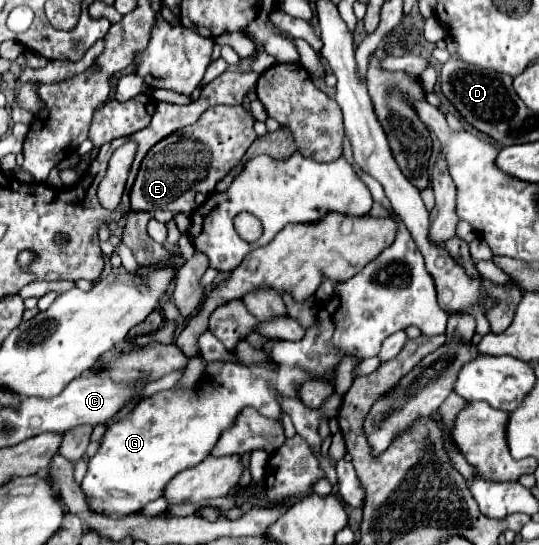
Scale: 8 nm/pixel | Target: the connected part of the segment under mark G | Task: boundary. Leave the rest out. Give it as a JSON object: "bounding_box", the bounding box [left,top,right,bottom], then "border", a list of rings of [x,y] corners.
{"bounding_box":[81,136,448,516],"border":[[[344,136],[343,139],[343,154],[347,161],[353,166],[355,172],[357,172],[358,176],[367,184],[369,188],[372,198],[374,201],[379,202],[387,208],[389,214],[398,220],[399,226],[399,234],[397,234],[397,240],[389,246],[389,248],[385,248],[375,260],[371,260],[361,272],[357,272],[355,276],[351,276],[349,280],[345,280],[345,282],[337,282],[335,284],[335,298],[331,298],[329,302],[325,302],[321,308],[319,308],[319,312],[317,312],[317,324],[313,324],[313,326],[309,326],[307,330],[305,330],[305,336],[301,338],[301,340],[297,340],[297,342],[273,342],[273,348],[267,352],[267,358],[277,366],[275,370],[267,370],[267,368],[261,368],[261,366],[247,366],[247,364],[233,364],[233,362],[227,362],[223,368],[221,368],[221,372],[217,374],[217,376],[213,376],[211,380],[207,380],[199,390],[197,390],[197,400],[191,400],[193,396],[191,396],[191,388],[179,388],[179,390],[163,390],[163,392],[157,392],[157,394],[153,394],[151,398],[145,398],[145,400],[141,400],[137,406],[135,406],[135,410],[133,412],[129,412],[127,416],[123,416],[119,422],[115,422],[113,426],[109,426],[107,428],[107,432],[105,432],[105,436],[103,436],[103,440],[101,440],[101,448],[97,450],[97,454],[89,460],[89,468],[87,468],[87,474],[85,474],[85,478],[83,478],[83,482],[81,482],[81,488],[83,488],[83,492],[89,496],[89,504],[91,504],[91,508],[95,510],[95,512],[105,512],[105,514],[109,514],[109,516],[125,516],[125,514],[131,514],[131,512],[137,512],[137,510],[141,510],[145,504],[149,504],[149,502],[153,502],[153,500],[157,500],[159,496],[163,496],[165,494],[165,486],[167,486],[167,482],[175,476],[175,474],[179,474],[181,470],[185,470],[185,468],[191,468],[191,466],[197,466],[207,454],[211,454],[211,450],[215,448],[215,444],[217,444],[217,440],[219,440],[219,436],[227,430],[227,428],[231,428],[233,424],[235,424],[235,420],[237,420],[237,416],[241,414],[241,410],[243,408],[255,408],[261,416],[273,416],[273,418],[281,418],[281,414],[283,414],[283,410],[281,410],[281,404],[279,404],[279,400],[277,400],[277,396],[275,394],[281,394],[281,396],[285,396],[285,398],[295,398],[295,400],[301,400],[299,398],[299,386],[301,384],[305,384],[307,380],[317,380],[317,378],[321,378],[321,376],[325,376],[327,372],[333,372],[339,364],[341,364],[341,360],[345,358],[345,356],[353,356],[353,358],[357,358],[359,362],[363,362],[363,360],[367,360],[367,358],[373,358],[373,356],[377,356],[379,352],[381,352],[381,344],[383,344],[383,340],[387,338],[387,336],[391,336],[391,334],[395,334],[395,332],[399,332],[399,330],[405,330],[405,328],[409,328],[409,326],[417,326],[419,330],[425,336],[439,336],[439,334],[445,334],[445,328],[447,328],[448,314],[445,314],[441,308],[439,308],[439,304],[437,304],[437,300],[435,300],[435,284],[433,284],[433,278],[429,276],[429,272],[427,272],[427,268],[425,268],[425,262],[423,262],[423,256],[421,256],[421,252],[419,252],[419,248],[417,248],[417,244],[413,242],[413,238],[409,236],[409,232],[407,232],[407,228],[403,226],[401,220],[395,216],[391,210],[391,204],[387,197],[385,196],[385,192],[383,187],[377,180],[373,177],[365,174],[363,170],[361,170],[360,166],[358,166],[353,159],[352,147],[349,139]]]}

